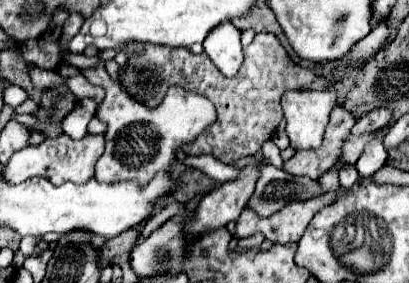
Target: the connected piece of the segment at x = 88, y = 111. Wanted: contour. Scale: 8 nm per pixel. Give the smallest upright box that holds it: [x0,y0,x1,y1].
[61,99,95,137]

